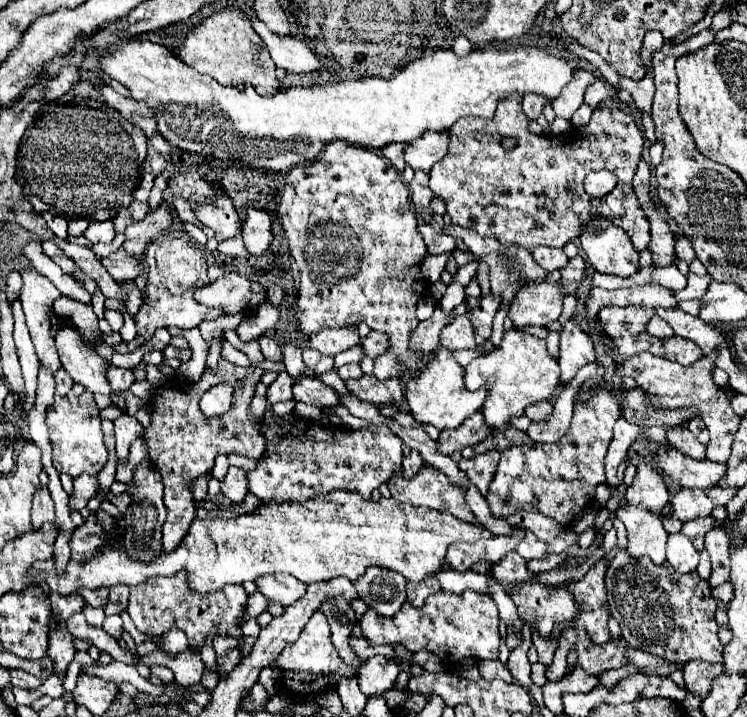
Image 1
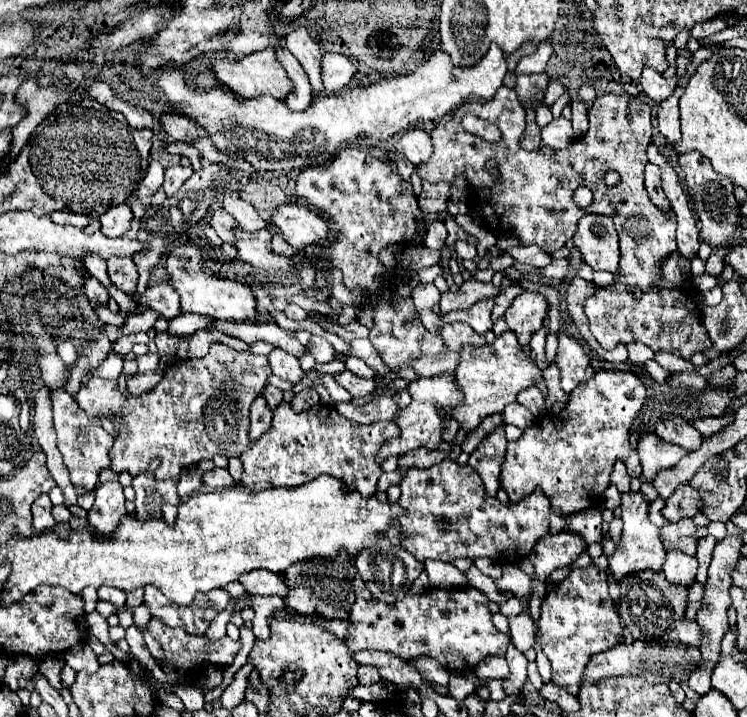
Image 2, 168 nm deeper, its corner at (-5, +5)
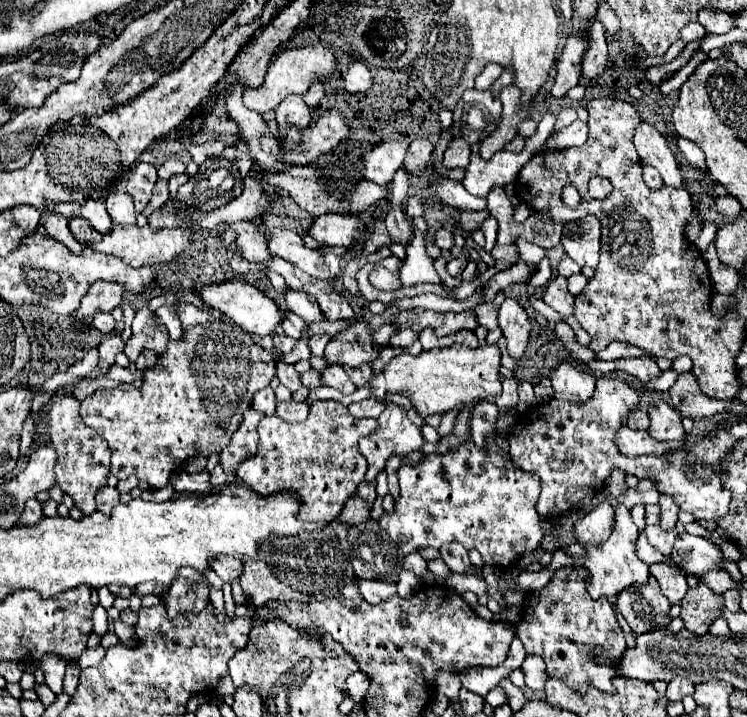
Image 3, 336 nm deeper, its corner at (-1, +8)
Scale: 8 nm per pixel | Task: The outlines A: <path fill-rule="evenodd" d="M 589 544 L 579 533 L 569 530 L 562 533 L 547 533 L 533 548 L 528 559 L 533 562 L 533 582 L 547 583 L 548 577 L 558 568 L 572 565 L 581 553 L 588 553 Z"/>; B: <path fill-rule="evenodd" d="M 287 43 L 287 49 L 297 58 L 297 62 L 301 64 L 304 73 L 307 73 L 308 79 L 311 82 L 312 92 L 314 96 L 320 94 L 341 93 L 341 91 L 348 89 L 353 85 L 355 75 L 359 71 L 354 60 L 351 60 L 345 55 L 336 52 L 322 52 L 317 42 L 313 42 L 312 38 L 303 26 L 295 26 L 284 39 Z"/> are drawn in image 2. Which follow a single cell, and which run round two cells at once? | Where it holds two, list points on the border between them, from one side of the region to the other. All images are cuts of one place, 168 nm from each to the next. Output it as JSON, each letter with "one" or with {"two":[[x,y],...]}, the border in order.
{"A":"one","B":{"two":[[324,52],[321,58],[321,79],[325,92]]}}

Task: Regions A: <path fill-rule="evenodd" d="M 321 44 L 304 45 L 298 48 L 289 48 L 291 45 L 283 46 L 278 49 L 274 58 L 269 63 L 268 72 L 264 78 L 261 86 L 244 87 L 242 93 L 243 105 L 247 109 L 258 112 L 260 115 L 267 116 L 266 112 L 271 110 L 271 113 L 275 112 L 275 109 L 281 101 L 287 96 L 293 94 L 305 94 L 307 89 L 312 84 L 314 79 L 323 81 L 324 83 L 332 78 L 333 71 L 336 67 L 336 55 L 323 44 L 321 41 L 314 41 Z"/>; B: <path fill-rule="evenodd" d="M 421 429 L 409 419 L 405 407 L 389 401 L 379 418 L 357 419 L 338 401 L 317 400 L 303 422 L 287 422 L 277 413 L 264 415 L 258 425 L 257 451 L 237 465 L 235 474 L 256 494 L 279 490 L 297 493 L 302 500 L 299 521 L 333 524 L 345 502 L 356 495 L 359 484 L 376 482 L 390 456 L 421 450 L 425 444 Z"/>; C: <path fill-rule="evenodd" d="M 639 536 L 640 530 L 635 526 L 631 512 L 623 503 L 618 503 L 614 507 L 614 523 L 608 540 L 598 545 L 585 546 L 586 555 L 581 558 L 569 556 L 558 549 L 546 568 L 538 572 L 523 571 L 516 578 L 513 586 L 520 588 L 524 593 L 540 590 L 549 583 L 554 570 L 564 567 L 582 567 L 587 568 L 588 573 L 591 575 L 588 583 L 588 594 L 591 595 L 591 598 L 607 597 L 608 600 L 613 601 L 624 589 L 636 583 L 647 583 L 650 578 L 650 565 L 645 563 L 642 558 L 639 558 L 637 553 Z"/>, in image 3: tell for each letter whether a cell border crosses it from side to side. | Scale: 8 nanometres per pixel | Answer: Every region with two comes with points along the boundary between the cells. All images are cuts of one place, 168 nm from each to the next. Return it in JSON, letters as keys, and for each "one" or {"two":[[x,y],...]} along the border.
{"A":"one","B":{"two":[[376,419],[377,428],[358,442],[358,450],[367,463],[365,480]]},"C":"one"}

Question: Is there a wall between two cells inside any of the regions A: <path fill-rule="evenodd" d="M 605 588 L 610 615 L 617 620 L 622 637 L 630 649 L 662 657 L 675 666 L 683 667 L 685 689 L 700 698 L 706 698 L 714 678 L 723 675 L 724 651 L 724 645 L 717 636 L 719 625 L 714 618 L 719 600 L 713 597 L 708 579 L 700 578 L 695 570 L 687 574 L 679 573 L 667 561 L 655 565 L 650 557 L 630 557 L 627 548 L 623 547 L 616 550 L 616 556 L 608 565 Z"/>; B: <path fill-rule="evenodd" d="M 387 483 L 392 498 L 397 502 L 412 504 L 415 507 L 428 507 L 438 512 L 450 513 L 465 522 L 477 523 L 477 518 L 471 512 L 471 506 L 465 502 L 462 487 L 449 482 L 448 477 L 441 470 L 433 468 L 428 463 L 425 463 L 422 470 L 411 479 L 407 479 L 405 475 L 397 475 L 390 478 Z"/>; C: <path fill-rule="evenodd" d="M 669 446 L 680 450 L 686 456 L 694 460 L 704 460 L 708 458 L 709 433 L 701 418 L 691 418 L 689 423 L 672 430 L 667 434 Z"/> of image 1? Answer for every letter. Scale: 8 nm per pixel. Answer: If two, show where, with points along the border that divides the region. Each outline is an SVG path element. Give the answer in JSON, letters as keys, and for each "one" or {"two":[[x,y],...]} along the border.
{"A":{"two":[[722,663],[709,662],[703,659],[690,659],[683,666]]},"B":"one","C":{"two":[[684,426],[695,435],[706,445]]}}

